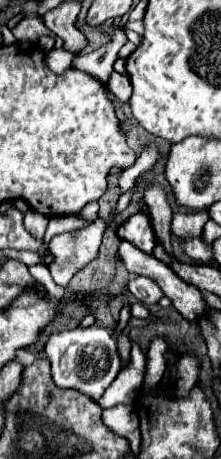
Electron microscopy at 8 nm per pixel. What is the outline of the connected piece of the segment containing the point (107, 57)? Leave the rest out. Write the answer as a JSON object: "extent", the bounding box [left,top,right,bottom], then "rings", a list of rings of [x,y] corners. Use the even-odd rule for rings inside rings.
{"extent":[72,17,128,84],"rings":[[[121,17],[115,18],[113,26],[116,30],[114,30],[112,40],[106,46],[98,48],[98,50],[94,50],[90,54],[78,54],[74,58],[74,62],[72,62],[72,66],[78,68],[78,70],[82,70],[82,72],[88,72],[90,76],[94,76],[102,84],[106,84],[108,78],[110,78],[110,74],[114,72],[112,66],[114,66],[114,62],[118,58],[118,50],[128,42],[126,34],[120,28],[117,28],[120,21]]]}

